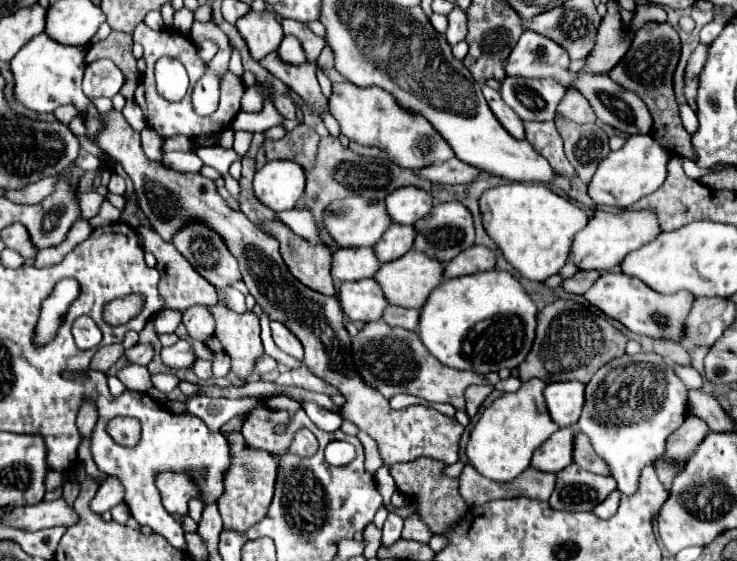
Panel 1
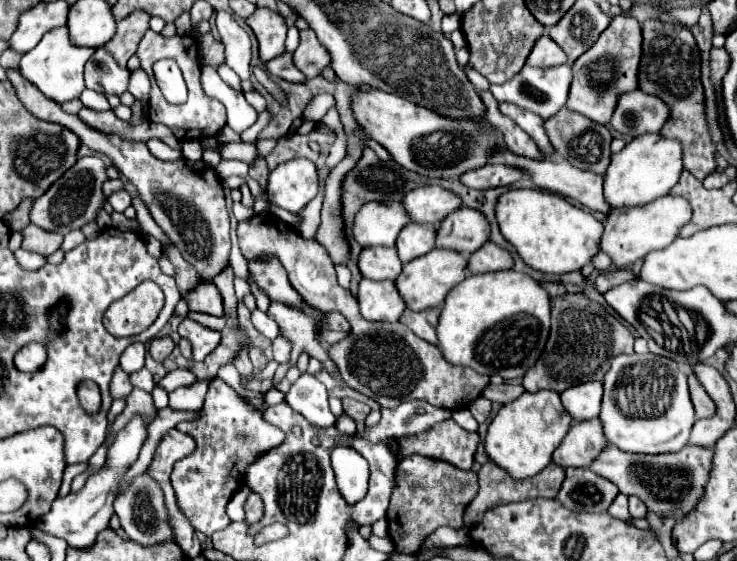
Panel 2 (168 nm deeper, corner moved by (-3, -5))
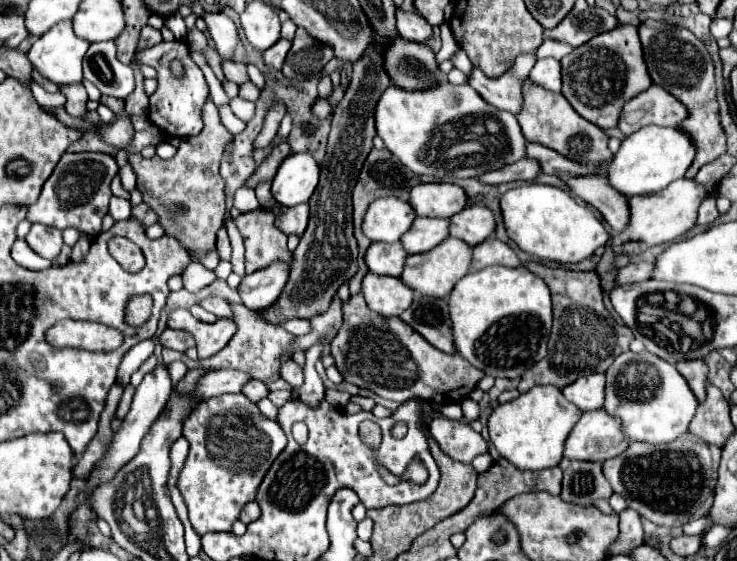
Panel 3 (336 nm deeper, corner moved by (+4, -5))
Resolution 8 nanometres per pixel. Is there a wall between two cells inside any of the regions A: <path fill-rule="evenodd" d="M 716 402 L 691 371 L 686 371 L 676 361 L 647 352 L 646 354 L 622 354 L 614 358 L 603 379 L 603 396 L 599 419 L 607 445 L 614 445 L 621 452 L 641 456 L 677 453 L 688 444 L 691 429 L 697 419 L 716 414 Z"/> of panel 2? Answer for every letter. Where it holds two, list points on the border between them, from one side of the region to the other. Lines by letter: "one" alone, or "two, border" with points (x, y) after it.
A: two, border (687, 371), (686, 382), (688, 392), (694, 414), (697, 418)

